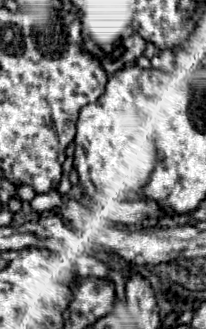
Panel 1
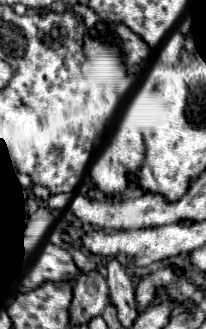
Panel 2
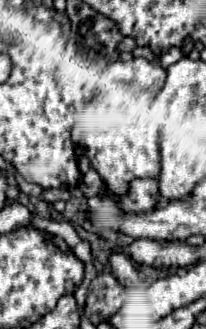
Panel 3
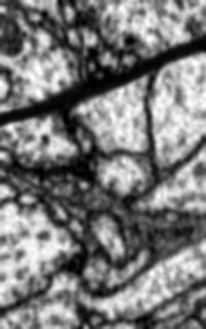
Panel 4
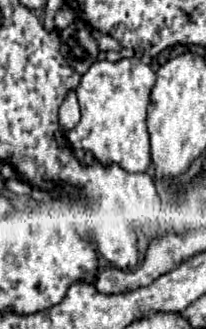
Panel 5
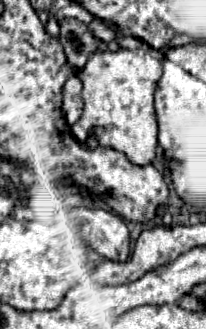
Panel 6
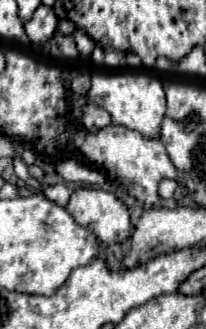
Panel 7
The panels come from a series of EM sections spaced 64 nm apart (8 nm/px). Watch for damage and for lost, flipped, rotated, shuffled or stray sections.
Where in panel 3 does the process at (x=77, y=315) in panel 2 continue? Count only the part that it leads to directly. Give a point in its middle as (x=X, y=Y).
(x=104, y=297)

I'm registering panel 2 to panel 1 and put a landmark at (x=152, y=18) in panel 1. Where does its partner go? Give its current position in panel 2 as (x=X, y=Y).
(x=162, y=22)

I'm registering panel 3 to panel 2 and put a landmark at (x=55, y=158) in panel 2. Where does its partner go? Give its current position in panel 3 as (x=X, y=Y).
(x=39, y=152)

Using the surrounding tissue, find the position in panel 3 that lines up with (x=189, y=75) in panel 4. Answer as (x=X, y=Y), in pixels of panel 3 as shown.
(x=192, y=89)

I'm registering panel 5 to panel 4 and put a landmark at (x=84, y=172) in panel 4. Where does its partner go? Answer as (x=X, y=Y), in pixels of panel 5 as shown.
(x=80, y=194)

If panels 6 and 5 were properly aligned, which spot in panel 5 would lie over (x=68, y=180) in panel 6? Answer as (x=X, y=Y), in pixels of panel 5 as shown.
(x=63, y=187)

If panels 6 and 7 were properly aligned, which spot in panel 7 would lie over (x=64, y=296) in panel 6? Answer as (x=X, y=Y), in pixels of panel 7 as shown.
(x=62, y=282)

